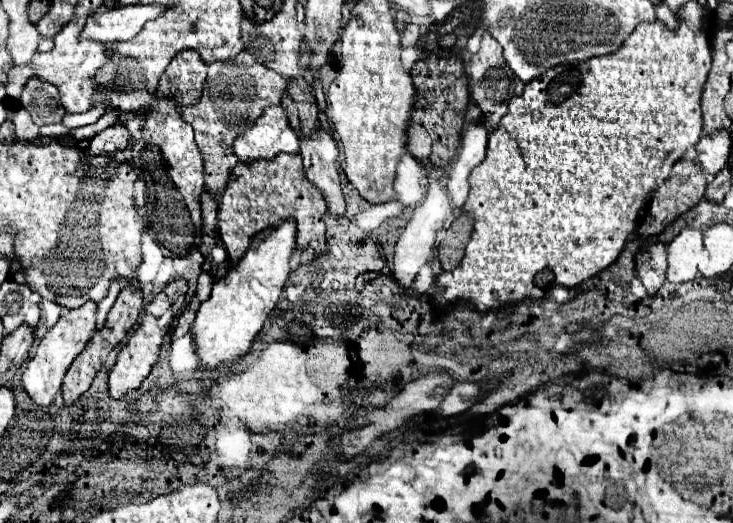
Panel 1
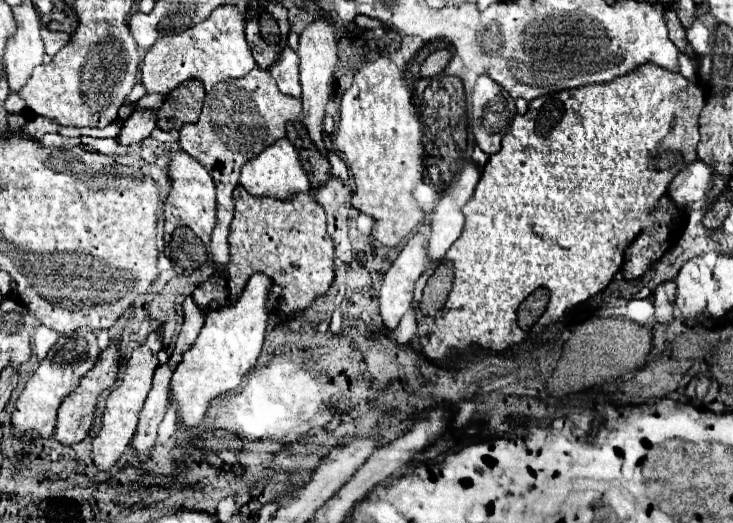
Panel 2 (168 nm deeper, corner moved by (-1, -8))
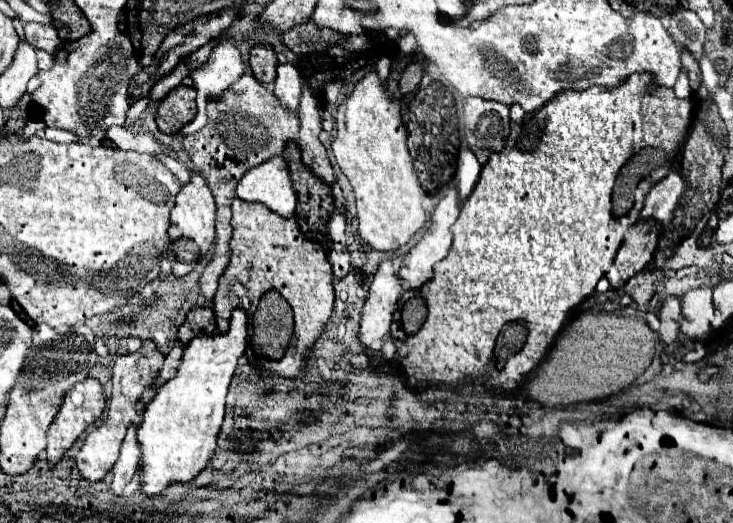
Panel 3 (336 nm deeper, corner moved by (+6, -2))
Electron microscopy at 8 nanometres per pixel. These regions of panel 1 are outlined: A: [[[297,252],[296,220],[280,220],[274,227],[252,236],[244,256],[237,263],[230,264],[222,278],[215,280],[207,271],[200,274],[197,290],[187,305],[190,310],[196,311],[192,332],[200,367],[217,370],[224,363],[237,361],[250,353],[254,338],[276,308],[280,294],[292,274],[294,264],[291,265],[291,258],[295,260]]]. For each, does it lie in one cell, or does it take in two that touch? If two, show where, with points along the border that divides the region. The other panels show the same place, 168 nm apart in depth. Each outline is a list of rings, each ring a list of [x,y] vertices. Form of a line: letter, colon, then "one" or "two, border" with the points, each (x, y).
A: two, border (215, 280), (208, 297), (196, 311)

